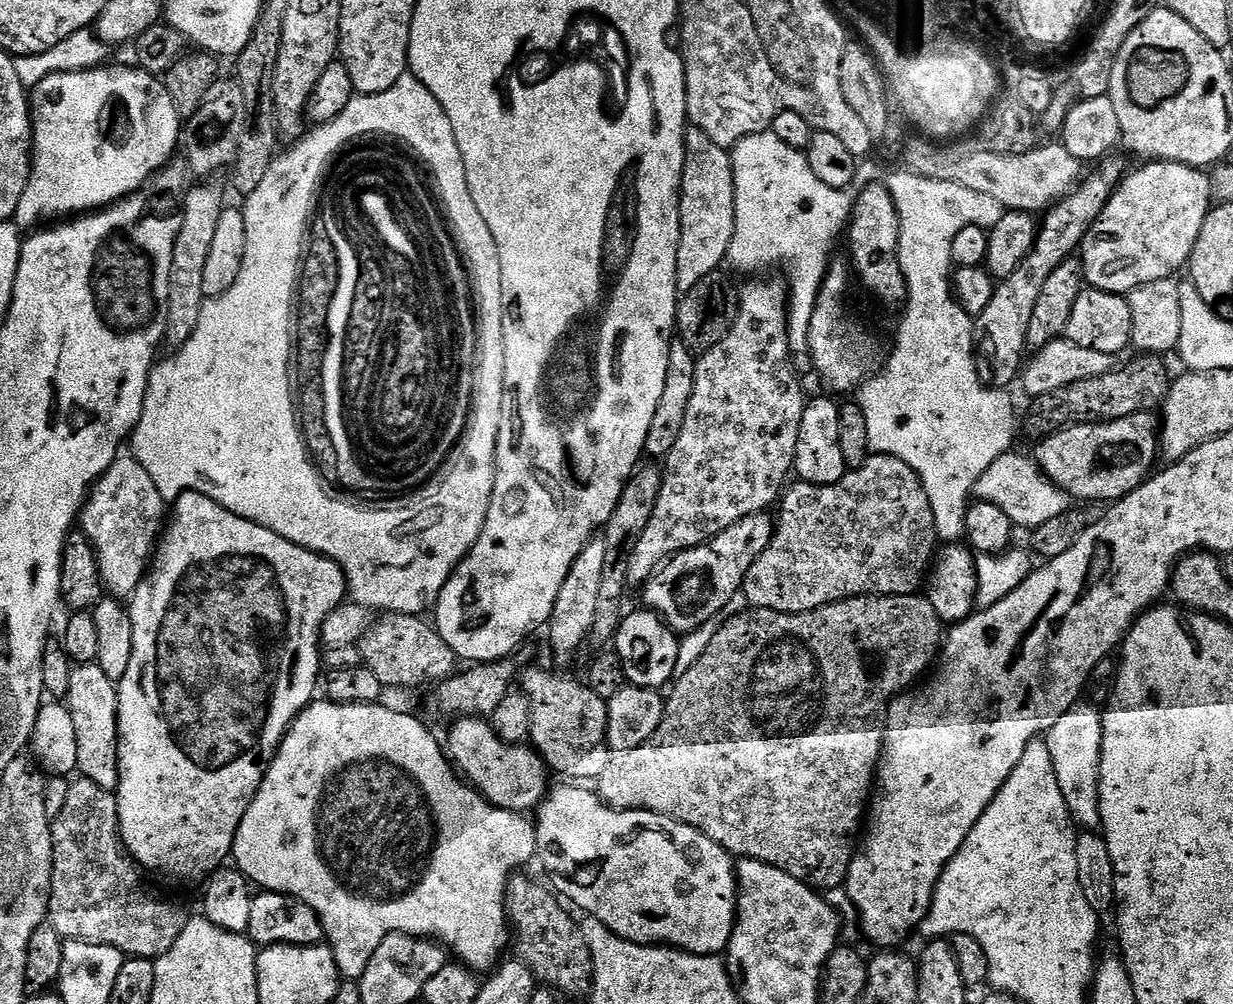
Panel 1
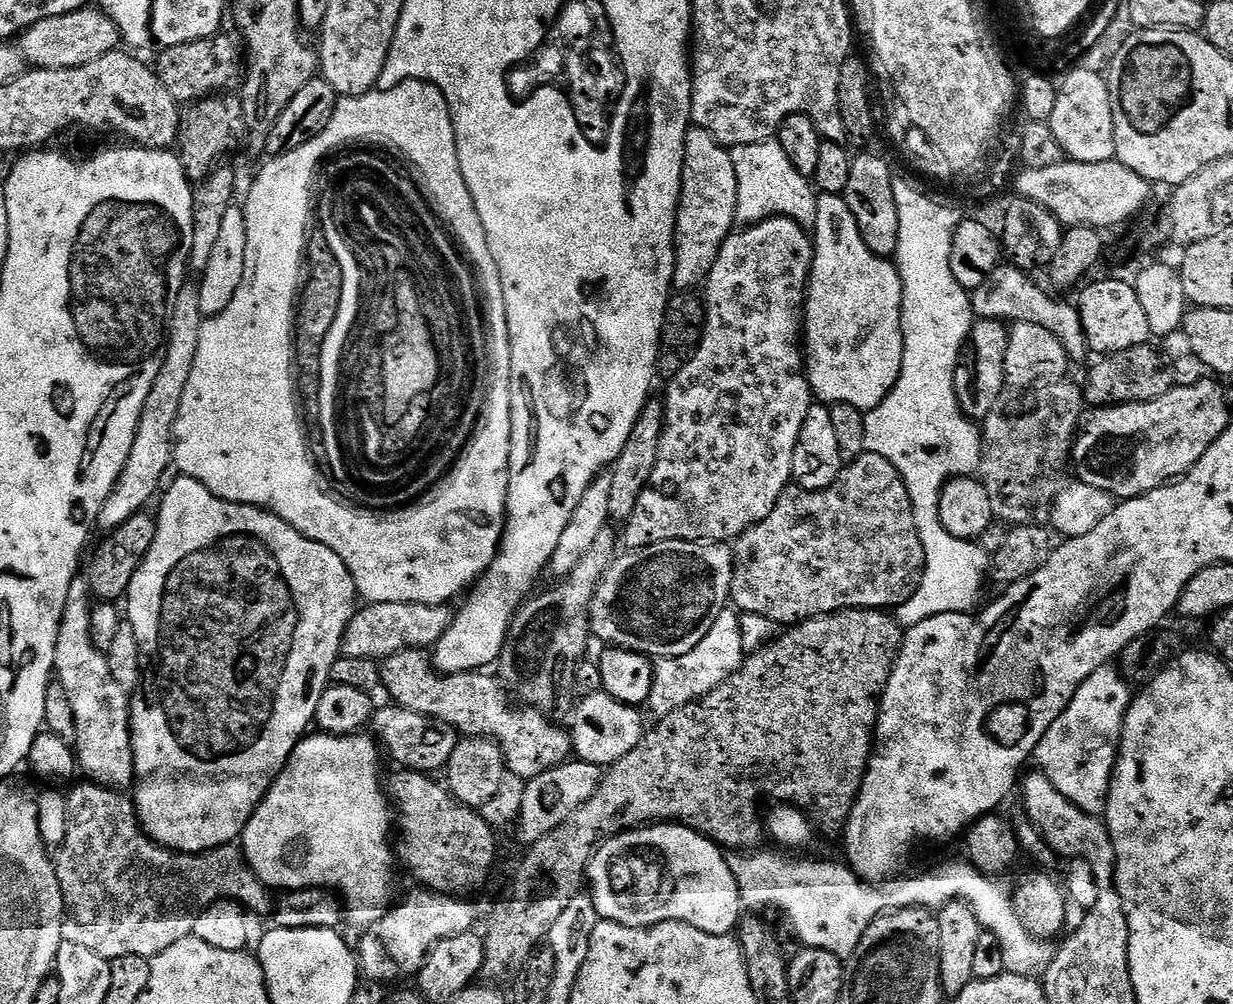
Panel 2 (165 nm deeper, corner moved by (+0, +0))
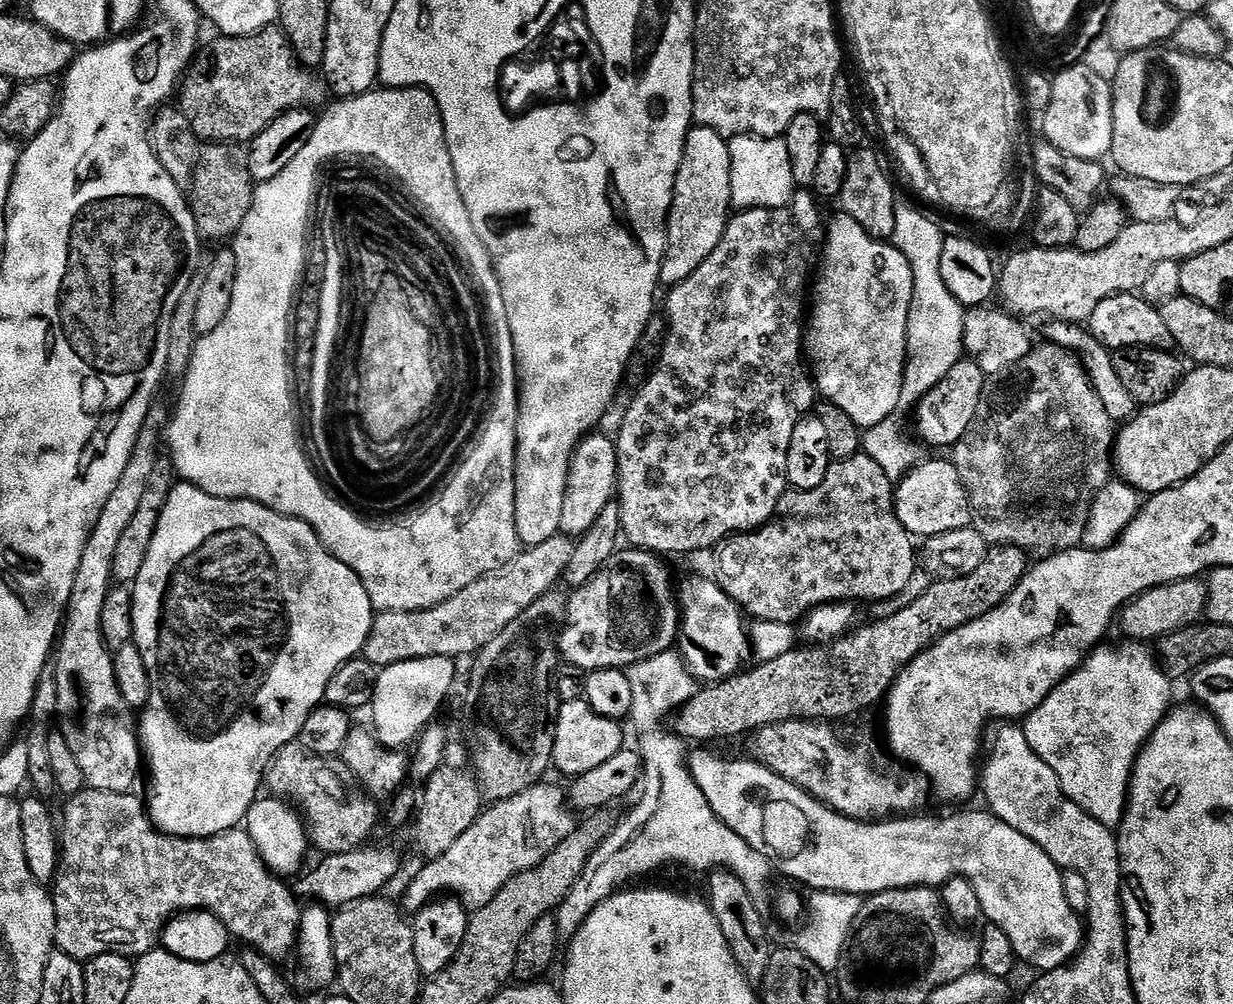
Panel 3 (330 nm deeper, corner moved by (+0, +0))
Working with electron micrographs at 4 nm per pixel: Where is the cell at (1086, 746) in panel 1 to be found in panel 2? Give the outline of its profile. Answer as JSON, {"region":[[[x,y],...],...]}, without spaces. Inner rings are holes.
{"region":[[[1105,666],[1094,670],[1094,674],[1082,682],[1070,706],[1066,706],[1054,726],[1046,730],[1034,753],[1035,763],[1040,763],[1037,764],[1039,771],[1050,778],[1054,790],[1092,816],[1100,816],[1108,804],[1112,771],[1120,752],[1120,735],[1134,695],[1129,681],[1113,668]]]}

